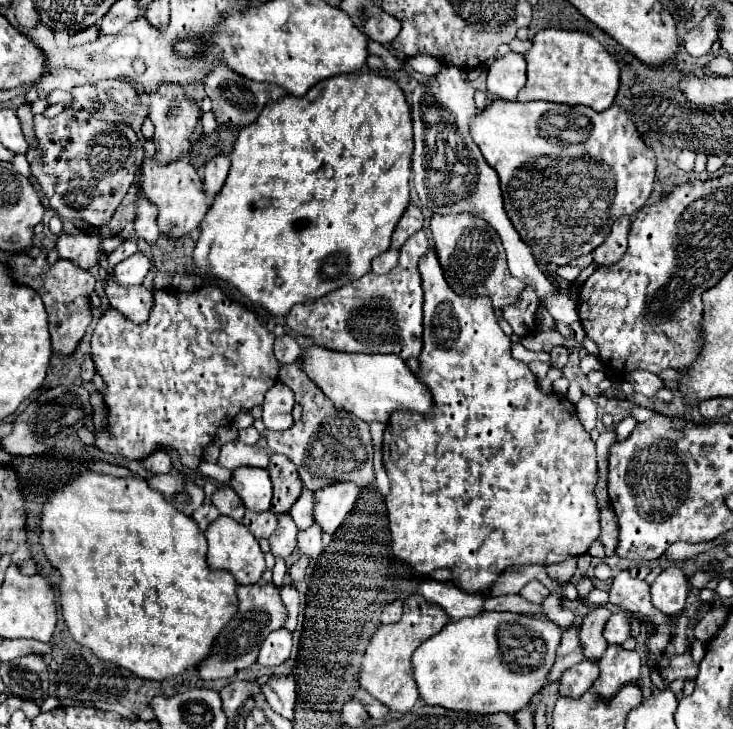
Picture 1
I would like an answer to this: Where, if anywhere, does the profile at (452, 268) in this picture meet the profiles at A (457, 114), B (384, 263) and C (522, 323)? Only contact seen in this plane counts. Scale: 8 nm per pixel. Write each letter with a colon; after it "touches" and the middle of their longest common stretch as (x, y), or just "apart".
A: touches (498, 236)
B: apart
C: touches (515, 300)

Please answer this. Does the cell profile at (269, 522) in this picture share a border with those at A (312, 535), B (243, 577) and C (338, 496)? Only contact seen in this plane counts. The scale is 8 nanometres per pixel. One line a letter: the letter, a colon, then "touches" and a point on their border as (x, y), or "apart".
A: apart
B: touches (249, 530)
C: apart

